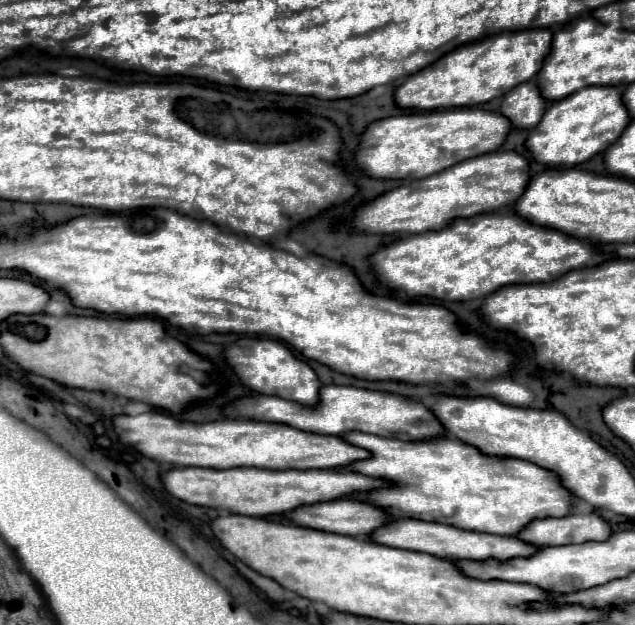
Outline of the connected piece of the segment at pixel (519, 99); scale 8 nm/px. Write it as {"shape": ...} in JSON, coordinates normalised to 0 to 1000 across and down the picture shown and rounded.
{"shape":[[[836,126],[833,133],[820,133],[820,139],[811,139],[792,155],[789,181],[802,187],[808,203],[839,206],[846,203],[846,190],[852,190],[852,178],[858,178],[861,168],[865,162],[852,152],[846,130]]]}

